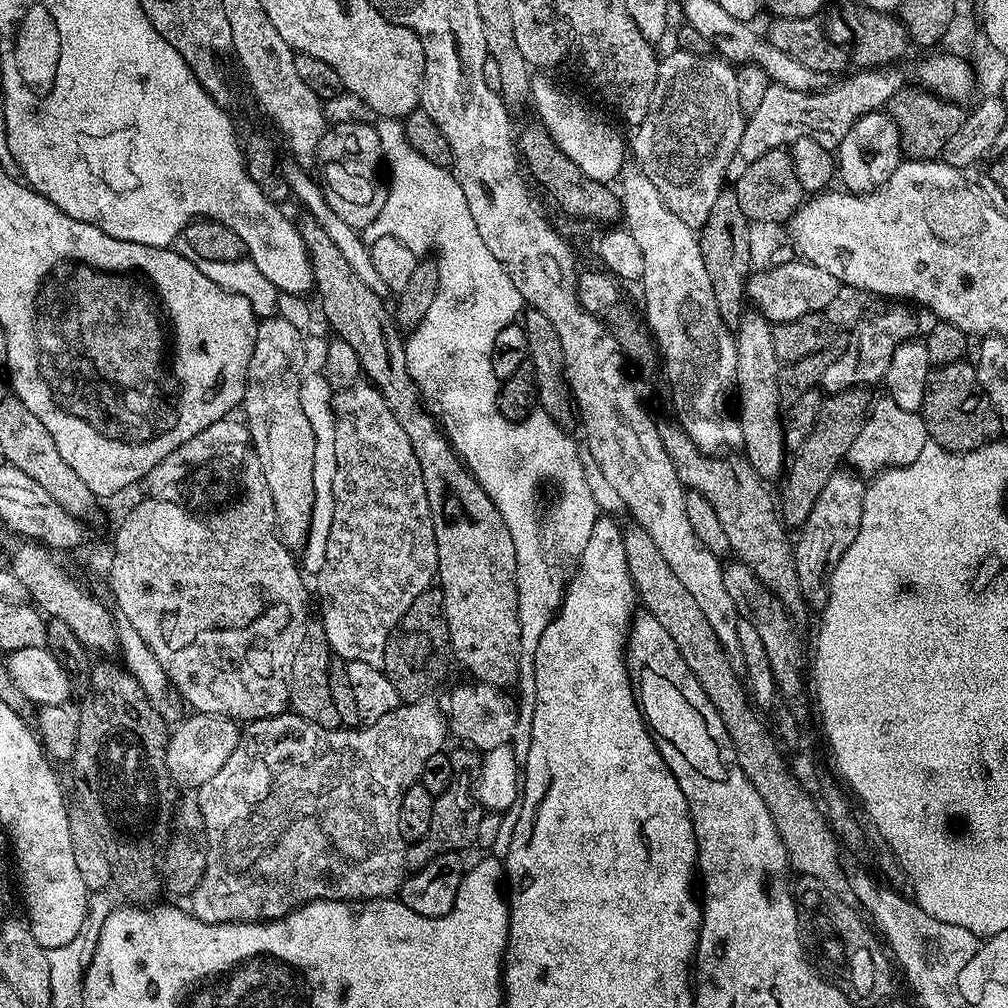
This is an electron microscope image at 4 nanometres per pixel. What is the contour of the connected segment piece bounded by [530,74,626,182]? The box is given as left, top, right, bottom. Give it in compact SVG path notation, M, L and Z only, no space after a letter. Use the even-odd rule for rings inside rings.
M540 74L533 79L532 82L532 98L530 101L531 107L536 107L536 112L538 115L539 123L544 125L545 130L550 134L550 138L554 138L554 142L556 145L562 150L562 154L566 154L566 158L570 158L570 162L574 162L574 166L578 166L578 170L582 170L582 174L586 178L590 178L591 180L602 180L605 182L612 182L617 179L620 175L621 168L624 167L626 163L626 157L624 157L624 152L626 156L626 140L623 140L622 137L620 137L620 132L618 129L615 128L614 125L611 124L610 121L607 120L604 116L599 116L598 113L595 112L592 108L587 108L586 105L583 104L582 101L579 100L576 96L571 96L570 93L567 92L564 88L559 88L558 85L555 84L554 81L551 80L551 75L548 74Z

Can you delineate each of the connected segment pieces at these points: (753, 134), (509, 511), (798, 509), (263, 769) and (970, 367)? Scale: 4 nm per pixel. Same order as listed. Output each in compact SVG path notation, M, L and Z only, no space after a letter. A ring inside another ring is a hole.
M886 66L879 69L859 69L854 74L845 75L842 81L815 92L792 90L781 84L771 83L758 109L745 119L742 142L737 155L741 161L756 161L772 149L789 147L802 137L814 139L827 149L839 149L851 126L865 114L883 109L888 100L905 85L903 74L897 67Z
M380 118L377 119L375 125L376 133L380 139L380 151L383 159L386 161L386 172L392 175L392 181L387 181L386 187L388 189L388 197L382 206L382 210L378 214L378 218L374 218L374 222L370 226L366 226L362 230L362 236L369 245L378 242L378 238L383 236L393 236L398 238L406 246L410 246L410 250L414 253L424 254L427 248L433 248L434 259L438 266L438 294L434 298L434 303L430 306L430 314L426 320L420 321L415 328L407 333L404 349L406 350L406 366L410 370L410 374L414 378L414 382L420 388L421 397L435 411L438 413L439 419L445 425L449 424L452 429L448 427L446 436L452 441L452 446L456 450L457 456L464 461L467 469L471 472L472 477L482 486L482 490L486 490L486 494L494 502L494 506L498 506L498 514L502 514L502 522L506 522L506 526L510 530L510 538L514 538L514 550L516 551L516 589L518 590L518 630L520 631L520 657L518 658L518 674L516 675L516 684L520 688L519 699L527 702L535 701L536 698L536 683L534 682L534 654L538 650L538 642L542 642L542 634L546 634L546 626L550 626L550 622L556 617L556 613L560 611L560 605L564 603L564 589L566 587L566 572L564 576L564 563L567 560L575 561L582 554L582 550L586 550L586 542L590 539L590 530L594 530L594 522L598 515L596 509L596 496L592 493L592 488L588 485L588 476L584 473L584 464L580 461L580 452L582 456L582 448L575 444L570 437L567 436L565 429L557 424L554 418L550 418L550 414L546 414L542 410L537 410L525 416L522 420L509 420L507 416L500 413L499 398L501 381L497 380L494 374L494 366L492 365L492 355L494 354L494 338L498 338L498 330L506 330L506 326L510 326L521 315L522 309L525 307L522 294L518 294L518 286L514 286L514 282L510 278L510 274L502 266L502 262L498 262L498 258L494 258L494 254L490 254L490 249L486 247L486 242L482 242L482 234L478 234L478 226L474 226L474 217L470 215L470 206L466 206L466 194L462 194L462 186L458 186L456 177L452 175L448 168L438 166L434 162L430 162L430 158L422 158L422 154L418 154L418 150L414 150L414 146L410 146L410 142L404 133L403 123L396 118ZM549 480L550 483L556 484L556 505L552 508L552 513L548 516L548 521L544 524L544 512L540 509L540 484L544 484Z
M854 389L845 391L844 396L838 396L828 403L824 412L818 416L819 423L816 431L812 433L811 439L804 446L804 451L798 457L791 457L786 468L786 475L783 477L784 489L778 492L778 515L789 529L799 529L806 522L818 494L834 475L837 469L845 463L844 450L851 444L852 437L856 436L860 421L868 418L870 411L870 399L868 400L869 389Z
M401 703L399 708L390 710L390 714L382 714L382 718L371 721L367 726L323 728L291 710L251 721L241 731L238 746L234 746L234 754L226 758L226 766L222 766L222 770L218 770L218 774L214 774L210 782L203 784L194 796L202 810L202 822L206 822L208 857L200 885L190 897L191 915L207 924L258 924L288 916L303 904L315 900L382 900L395 897L406 879L406 843L398 828L399 807L402 806L406 790L419 781L422 766L426 766L426 758L445 747L444 735L447 737L450 732L441 709L428 703Z
M967 359L933 367L926 382L922 415L929 441L951 452L969 452L1001 435L1001 418L980 389L975 363Z

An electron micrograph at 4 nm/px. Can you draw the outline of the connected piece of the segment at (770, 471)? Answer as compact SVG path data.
M748 310L734 328L738 350L735 395L738 397L738 404L740 400L738 419L744 439L742 452L747 456L750 466L754 466L757 474L768 482L772 482L776 475L779 477L786 468L786 452L779 443L781 439L779 432L784 425L781 419L780 391L778 390L782 362L778 354L774 354L772 326L772 321L767 320L761 312Z

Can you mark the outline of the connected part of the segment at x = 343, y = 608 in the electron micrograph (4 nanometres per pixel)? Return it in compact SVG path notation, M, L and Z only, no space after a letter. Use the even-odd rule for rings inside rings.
M339 338L329 339L324 373L332 395L336 469L334 470L334 482L330 486L332 521L328 524L328 541L324 544L324 561L321 562L320 573L316 576L316 592L320 595L318 620L324 626L328 647L341 661L357 660L380 666L384 662L386 642L392 637L400 620L410 611L410 602L414 602L414 598L418 598L418 594L422 594L427 588L433 587L434 581L437 579L438 550L434 538L430 502L426 498L426 486L422 482L422 470L418 466L418 458L414 458L414 446L410 446L410 438L406 438L406 430L402 430L398 418L394 418L390 406L386 406L386 398L382 398L379 390L368 381L368 375L362 370L362 362L358 362L358 354L354 354L354 350L350 350L350 346L346 346L346 342L342 342Z

